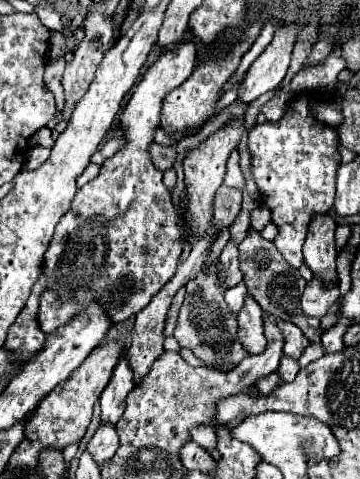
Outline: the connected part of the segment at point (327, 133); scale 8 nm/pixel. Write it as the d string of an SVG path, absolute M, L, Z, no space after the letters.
M298 93L280 121L254 125L248 133L248 153L260 201L272 211L272 223L278 227L272 243L296 269L304 263L302 245L312 217L328 213L334 205L336 169L342 159L338 153L338 131L320 123L310 111L312 103L326 103L328 99L324 93Z

